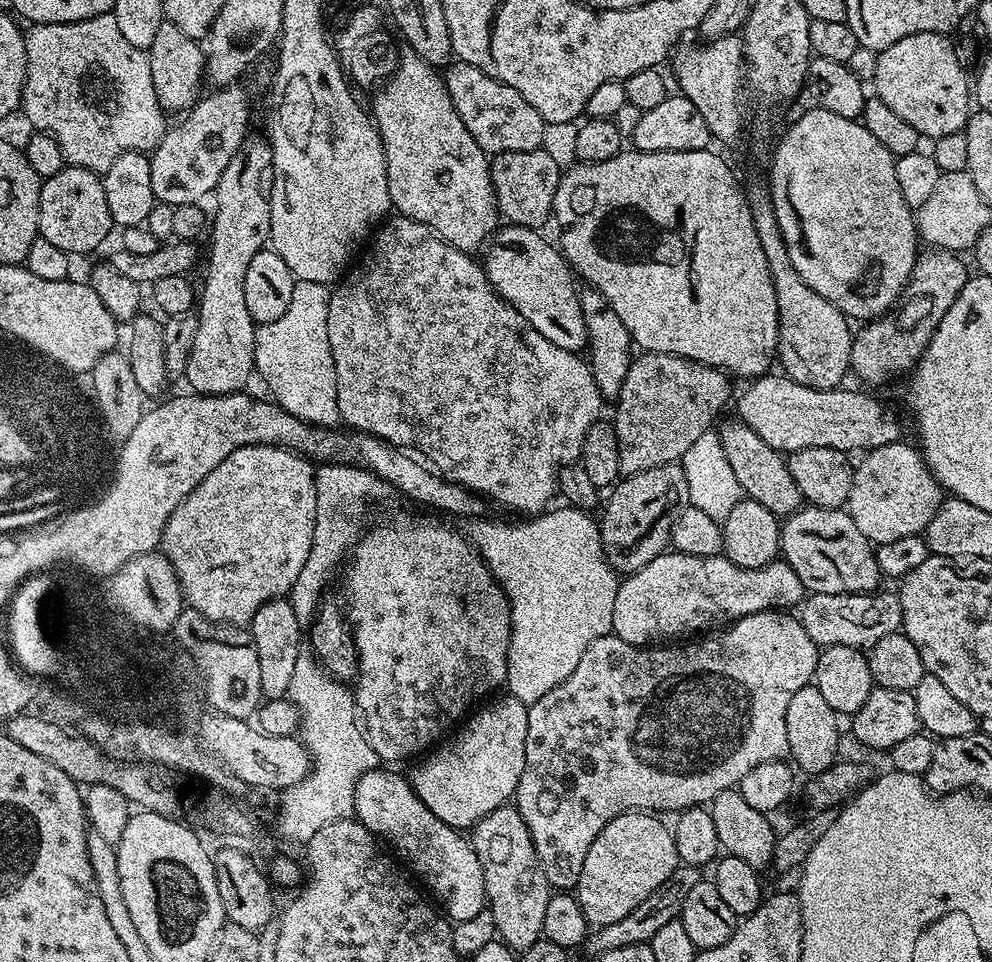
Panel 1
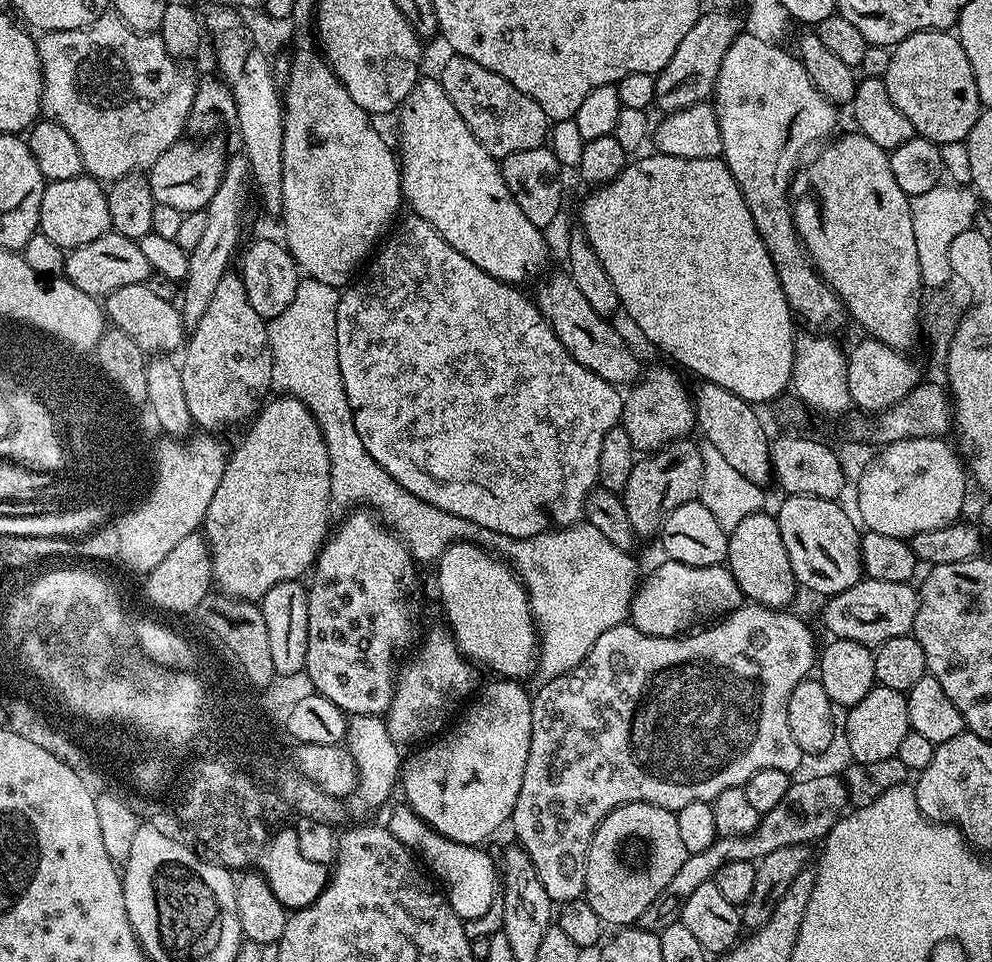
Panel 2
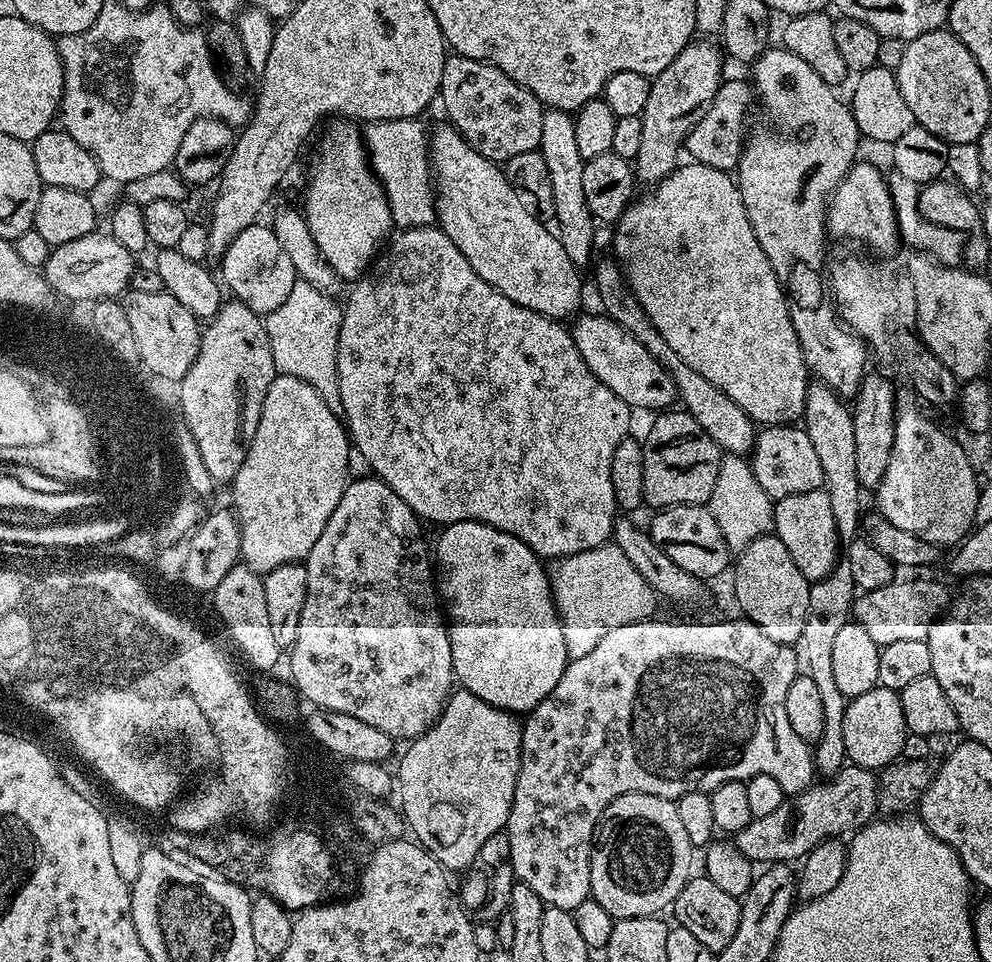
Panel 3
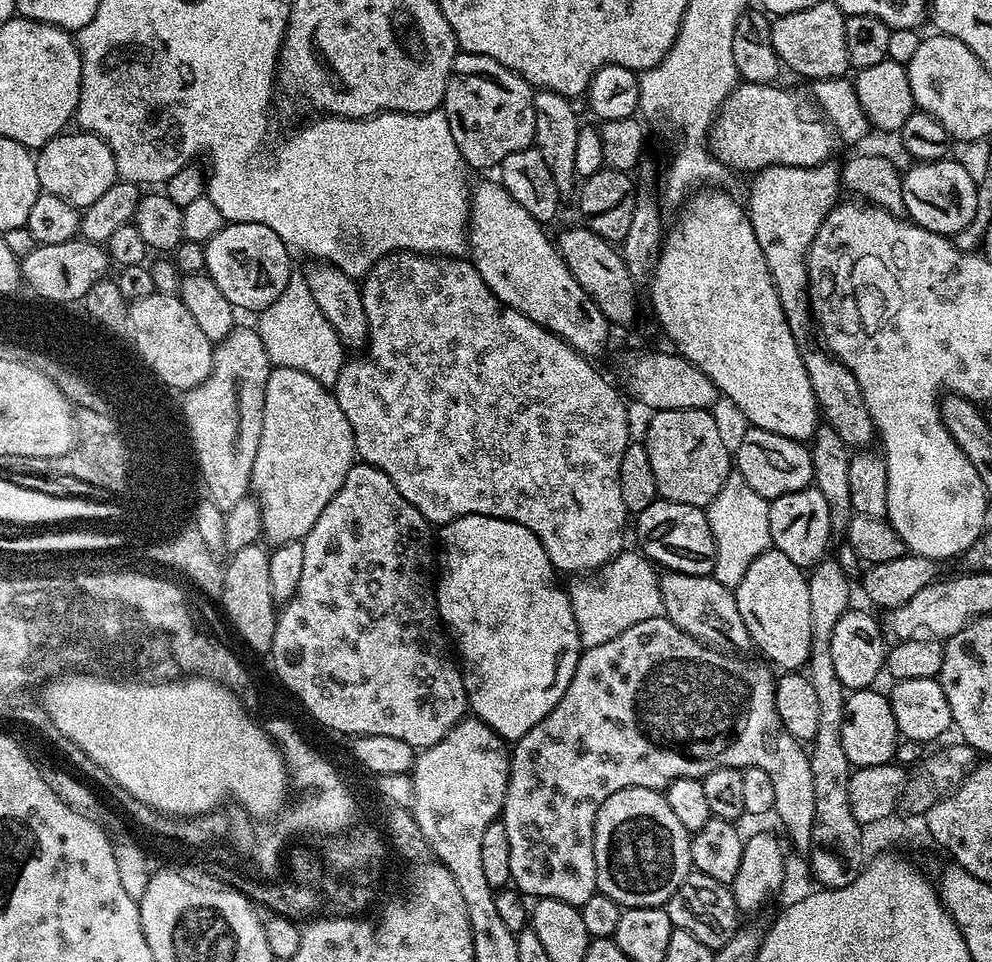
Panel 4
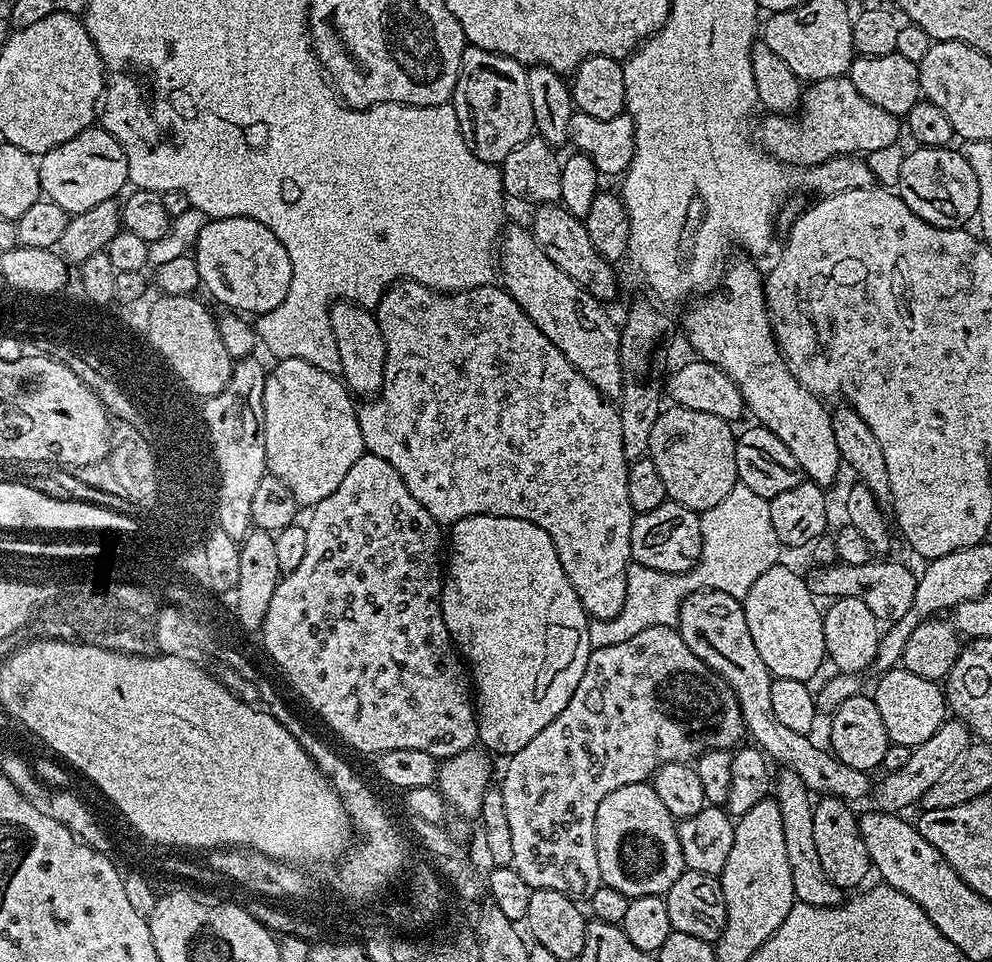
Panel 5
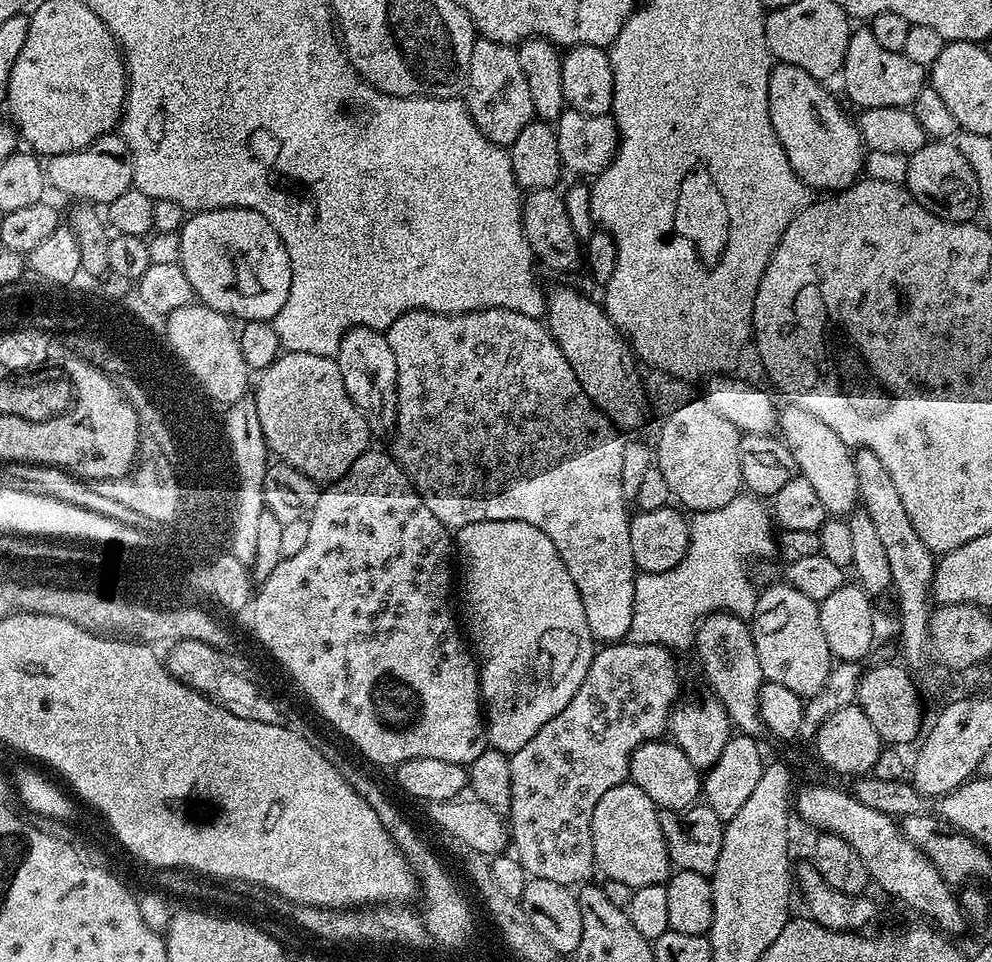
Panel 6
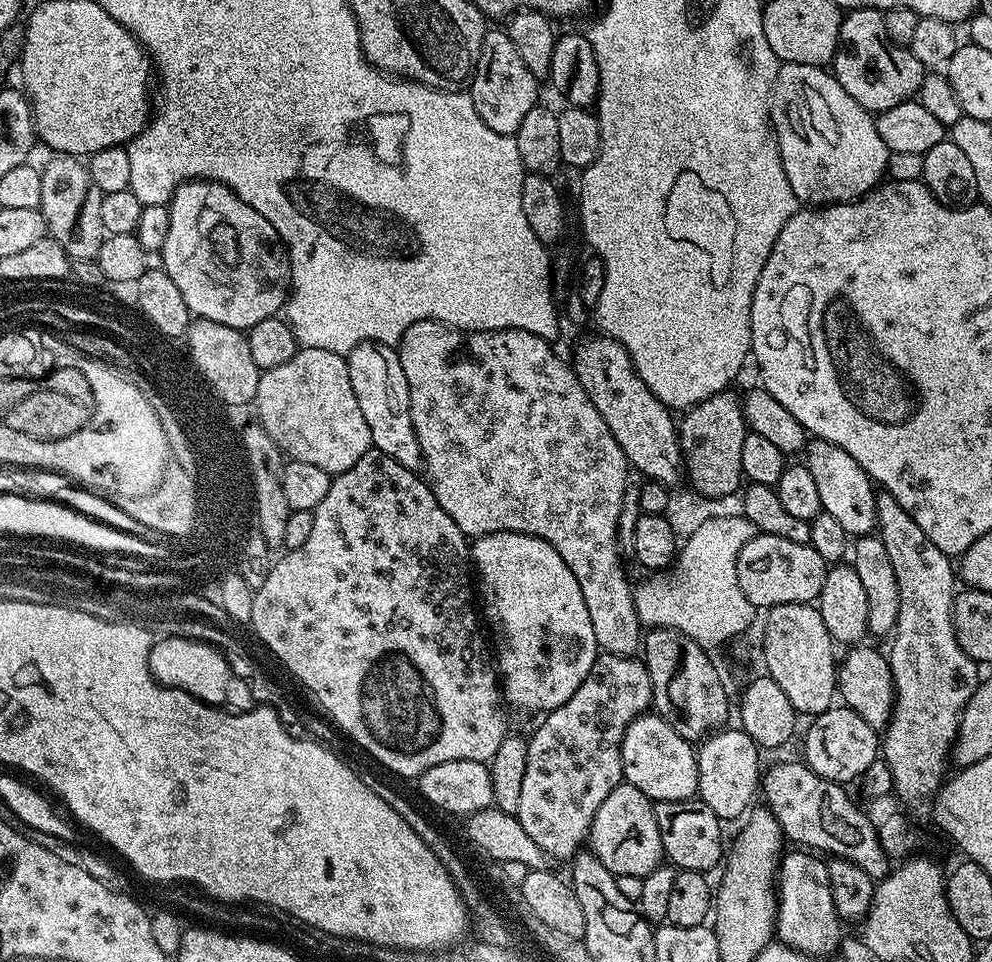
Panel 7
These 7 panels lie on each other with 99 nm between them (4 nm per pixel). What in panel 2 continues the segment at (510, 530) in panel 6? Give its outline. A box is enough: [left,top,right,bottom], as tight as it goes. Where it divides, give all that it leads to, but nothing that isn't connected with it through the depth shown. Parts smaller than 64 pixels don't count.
[435,540,538,682]

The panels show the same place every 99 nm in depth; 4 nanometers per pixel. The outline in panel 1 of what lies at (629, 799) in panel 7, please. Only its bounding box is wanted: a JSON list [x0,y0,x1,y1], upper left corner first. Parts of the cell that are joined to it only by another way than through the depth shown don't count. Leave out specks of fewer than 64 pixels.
[574,810,681,928]

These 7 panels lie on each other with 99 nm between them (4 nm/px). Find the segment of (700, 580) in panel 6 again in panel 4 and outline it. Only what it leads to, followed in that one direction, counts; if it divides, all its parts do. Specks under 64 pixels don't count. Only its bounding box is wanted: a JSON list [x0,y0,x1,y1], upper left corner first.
[567,474,772,648]

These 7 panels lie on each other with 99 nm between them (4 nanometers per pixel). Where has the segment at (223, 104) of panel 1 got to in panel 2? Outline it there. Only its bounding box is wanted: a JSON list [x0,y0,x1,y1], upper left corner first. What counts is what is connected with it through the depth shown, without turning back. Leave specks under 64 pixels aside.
[146,138,226,213]

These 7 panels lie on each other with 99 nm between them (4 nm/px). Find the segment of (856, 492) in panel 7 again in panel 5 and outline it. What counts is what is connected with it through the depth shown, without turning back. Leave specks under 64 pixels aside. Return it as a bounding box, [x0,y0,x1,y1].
[684,260,842,490]

